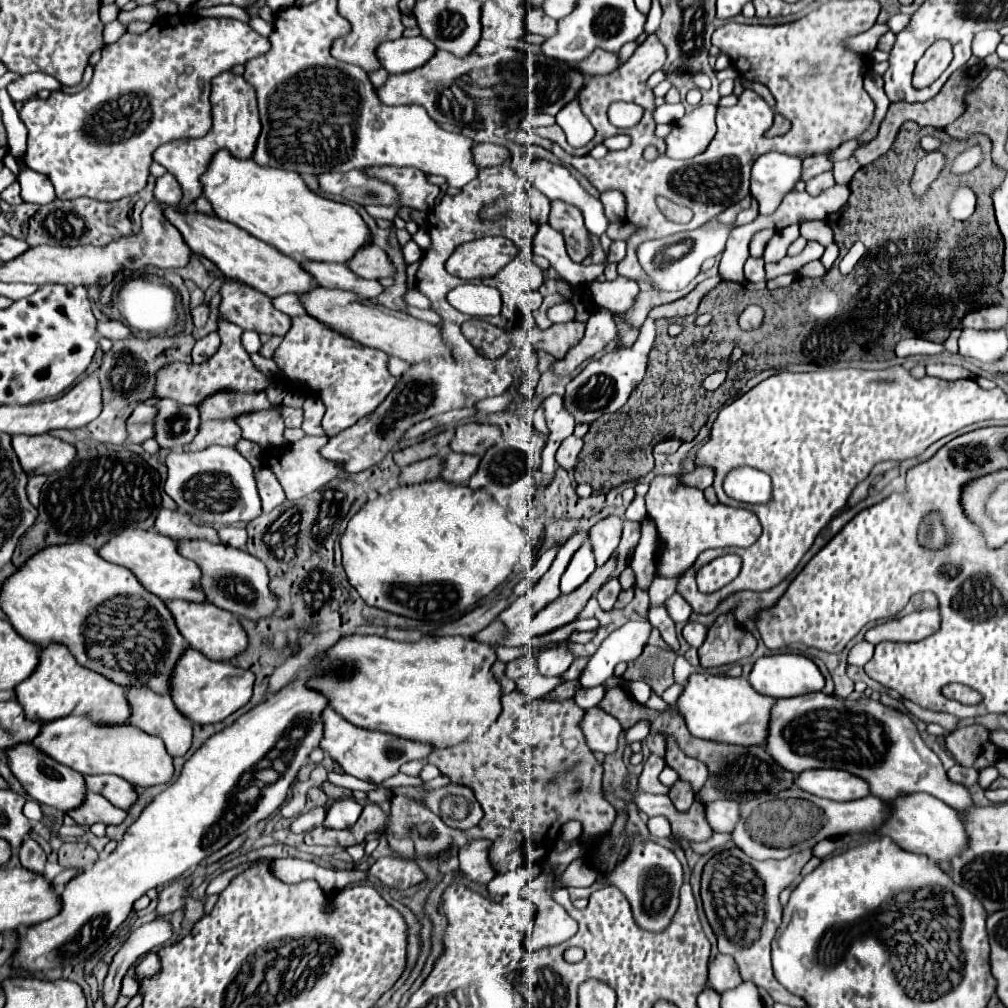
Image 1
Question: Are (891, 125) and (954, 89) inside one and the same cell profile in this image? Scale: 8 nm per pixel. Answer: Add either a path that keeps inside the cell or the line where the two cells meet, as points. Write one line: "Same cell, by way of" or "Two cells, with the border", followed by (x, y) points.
Same cell, by way of (897, 118), (926, 116)

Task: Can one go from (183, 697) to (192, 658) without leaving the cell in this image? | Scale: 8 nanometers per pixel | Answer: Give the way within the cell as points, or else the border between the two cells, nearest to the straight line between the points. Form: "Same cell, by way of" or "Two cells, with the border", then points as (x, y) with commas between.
Same cell, by way of (188, 678)

